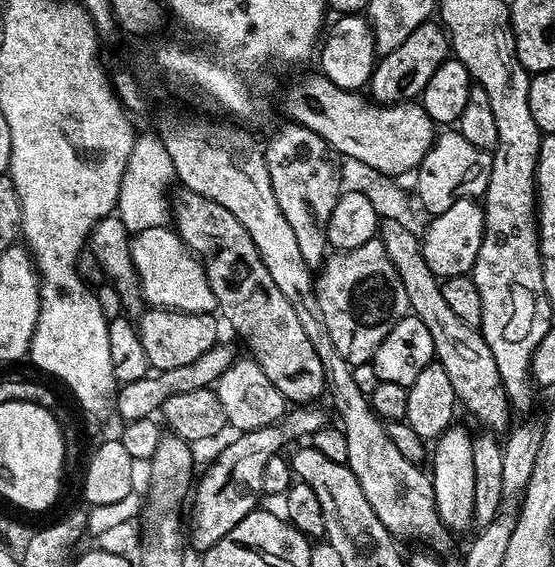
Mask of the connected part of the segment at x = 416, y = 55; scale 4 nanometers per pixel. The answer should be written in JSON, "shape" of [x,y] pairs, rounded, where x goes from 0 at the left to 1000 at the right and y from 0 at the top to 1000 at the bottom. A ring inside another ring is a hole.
{"shape":[[[787,37],[757,42],[757,49],[750,49],[728,78],[721,78],[721,85],[686,97],[676,108],[663,146],[665,171],[676,182],[690,183],[751,175],[771,141],[778,141],[778,127],[793,120],[811,93],[811,62]]]}

